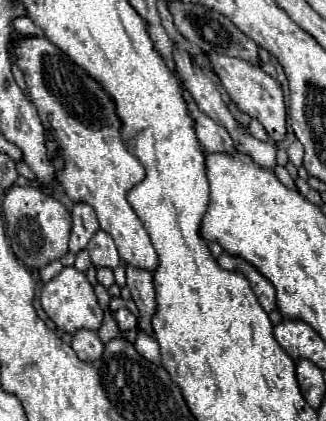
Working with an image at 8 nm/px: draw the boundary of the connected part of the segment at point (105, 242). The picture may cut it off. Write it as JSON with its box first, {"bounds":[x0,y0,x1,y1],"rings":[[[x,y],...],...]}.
{"bounds":[87,229,121,269],"rings":[[[99,229],[99,231],[93,235],[93,239],[89,241],[87,251],[89,251],[89,257],[91,257],[91,261],[93,261],[95,267],[115,269],[115,267],[121,263],[111,235],[105,233],[103,229]]]}

